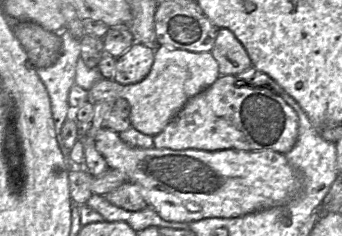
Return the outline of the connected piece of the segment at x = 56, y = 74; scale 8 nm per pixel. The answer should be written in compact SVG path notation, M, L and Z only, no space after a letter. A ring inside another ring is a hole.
M62 30L60 36L62 46L58 60L50 67L36 69L36 72L49 94L59 146L68 157L69 151L63 146L61 129L65 121L73 114L68 97L70 89L75 84L76 65L81 56L81 43L67 30Z

